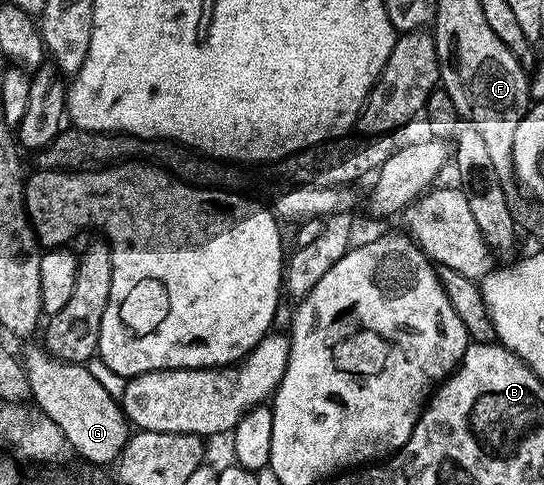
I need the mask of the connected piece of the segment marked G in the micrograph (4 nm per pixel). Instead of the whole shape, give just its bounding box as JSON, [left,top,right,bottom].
[22,346,130,464]

